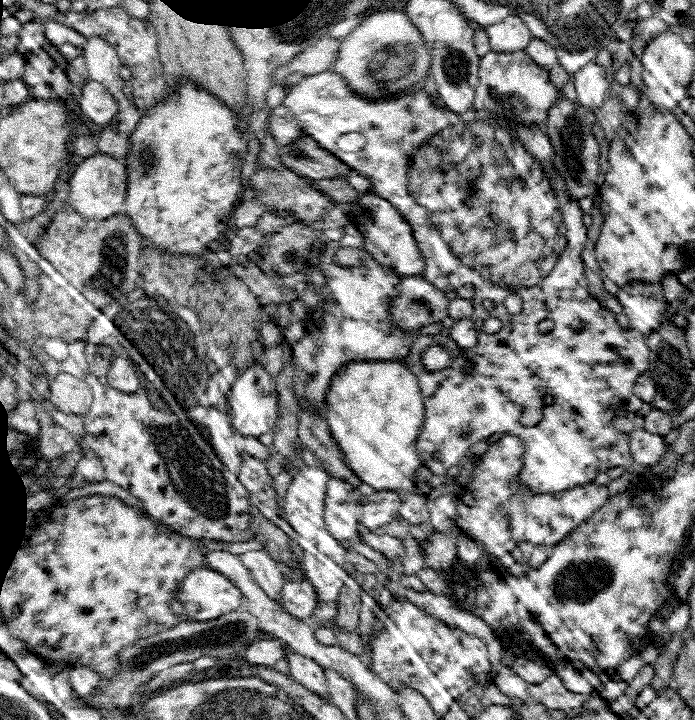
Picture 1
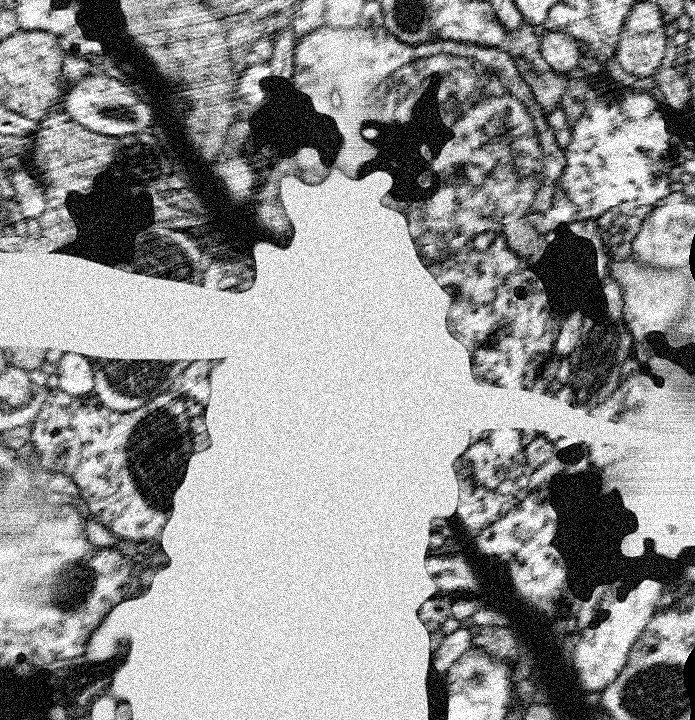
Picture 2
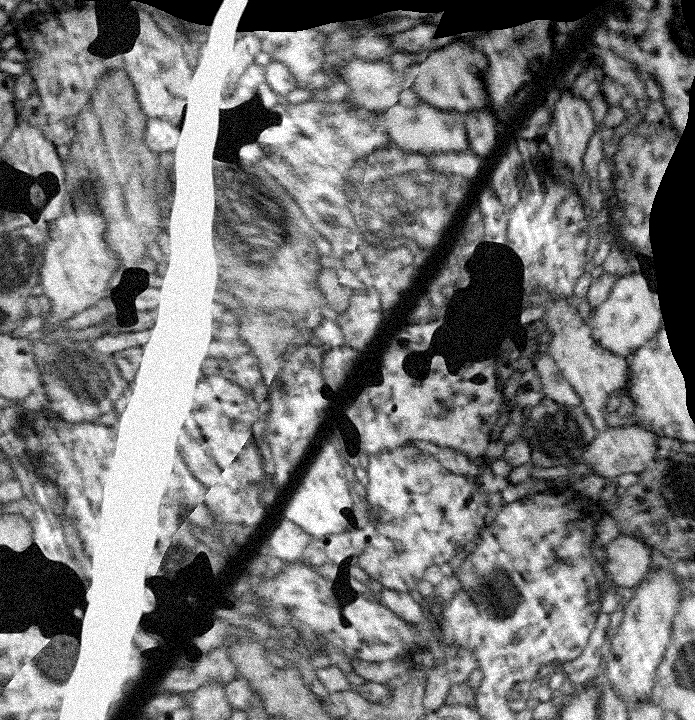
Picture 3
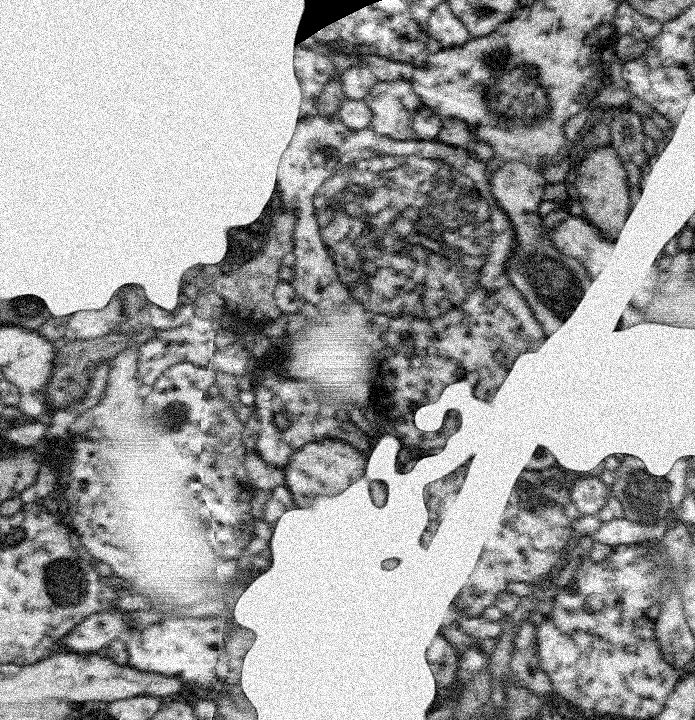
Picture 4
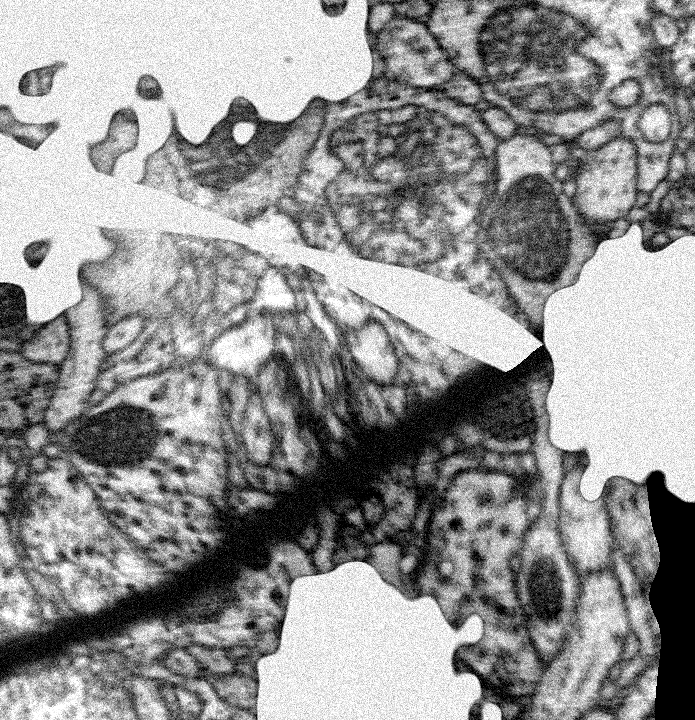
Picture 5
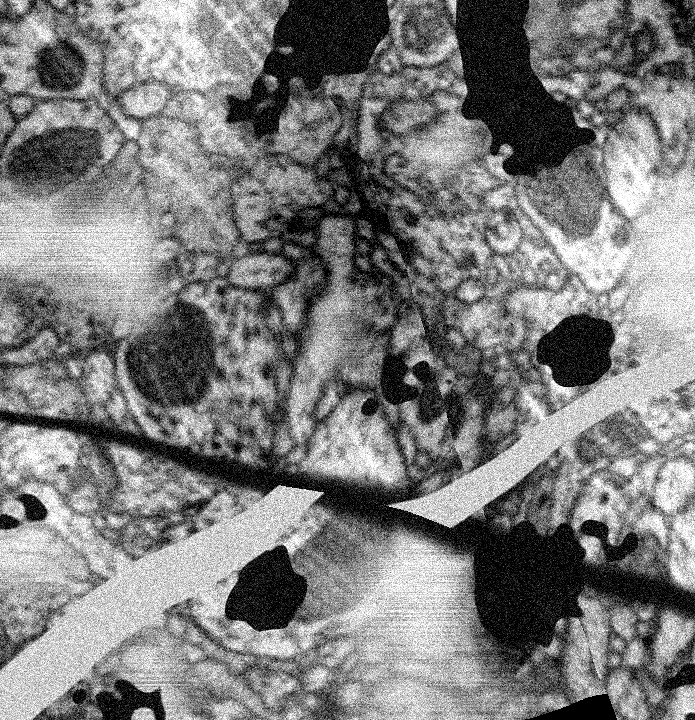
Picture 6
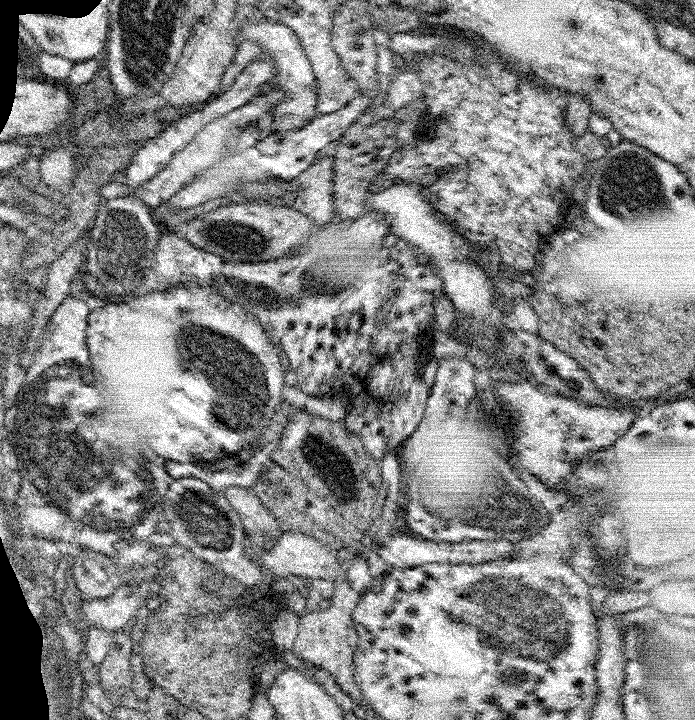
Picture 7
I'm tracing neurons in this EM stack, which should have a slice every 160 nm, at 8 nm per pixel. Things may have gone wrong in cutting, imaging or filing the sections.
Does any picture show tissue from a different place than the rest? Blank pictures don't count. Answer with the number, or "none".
7

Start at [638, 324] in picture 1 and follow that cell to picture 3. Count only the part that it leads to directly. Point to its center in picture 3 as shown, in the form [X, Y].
[557, 390]

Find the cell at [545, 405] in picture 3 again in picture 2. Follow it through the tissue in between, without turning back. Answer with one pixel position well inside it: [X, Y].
[597, 360]

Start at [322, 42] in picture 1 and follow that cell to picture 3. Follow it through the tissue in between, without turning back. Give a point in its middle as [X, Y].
[66, 51]

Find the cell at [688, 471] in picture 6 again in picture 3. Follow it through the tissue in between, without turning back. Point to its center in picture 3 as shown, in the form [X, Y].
[627, 556]

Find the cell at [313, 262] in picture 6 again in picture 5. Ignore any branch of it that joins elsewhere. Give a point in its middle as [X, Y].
[299, 462]

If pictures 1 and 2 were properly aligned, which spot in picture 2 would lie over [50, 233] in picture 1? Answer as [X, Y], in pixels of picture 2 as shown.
[53, 151]

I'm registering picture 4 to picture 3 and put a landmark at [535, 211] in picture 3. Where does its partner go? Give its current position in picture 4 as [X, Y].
[559, 230]

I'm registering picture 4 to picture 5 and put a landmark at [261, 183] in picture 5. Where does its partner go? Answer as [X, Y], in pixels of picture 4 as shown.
[272, 252]

